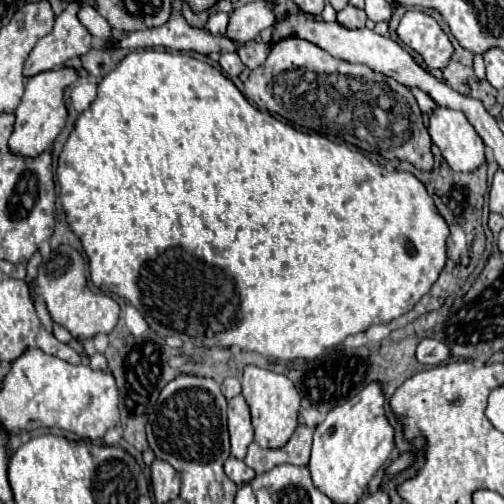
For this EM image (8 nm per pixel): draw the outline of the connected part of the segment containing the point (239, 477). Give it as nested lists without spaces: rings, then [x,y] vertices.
[[[228,457],[228,459],[226,459],[224,471],[226,471],[226,475],[228,475],[236,485],[242,485],[244,481],[250,481],[250,479],[256,475],[244,461],[240,461],[240,459],[236,459],[236,457]]]

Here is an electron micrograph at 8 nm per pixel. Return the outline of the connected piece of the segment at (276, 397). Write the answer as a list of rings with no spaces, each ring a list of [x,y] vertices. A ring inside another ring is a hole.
[[[246,365],[242,375],[242,395],[252,413],[252,425],[256,431],[256,443],[266,449],[282,447],[298,425],[298,409],[300,409],[300,395],[294,383],[286,375],[278,375],[268,369],[260,369],[256,365]]]

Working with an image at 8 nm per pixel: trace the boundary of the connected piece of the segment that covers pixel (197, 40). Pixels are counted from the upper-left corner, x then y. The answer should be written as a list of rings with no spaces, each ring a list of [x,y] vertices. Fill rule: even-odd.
[[[176,1],[174,3],[174,13],[170,17],[170,21],[162,27],[156,29],[142,29],[136,33],[126,35],[122,41],[114,43],[118,47],[128,47],[128,49],[140,49],[140,47],[168,47],[174,51],[198,51],[198,53],[212,53],[212,51],[236,51],[238,45],[220,35],[214,37],[210,33],[206,33],[204,29],[194,29],[190,27],[180,13],[182,3]]]

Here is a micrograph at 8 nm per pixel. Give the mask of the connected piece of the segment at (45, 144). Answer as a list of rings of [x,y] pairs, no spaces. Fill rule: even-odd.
[[[68,65],[52,69],[52,71],[42,71],[40,75],[32,75],[26,79],[24,97],[14,111],[16,123],[14,123],[14,133],[10,137],[10,151],[12,153],[24,155],[24,157],[34,157],[52,145],[52,141],[62,131],[66,117],[68,117],[64,91],[76,79],[78,79],[78,69],[68,67]]]

